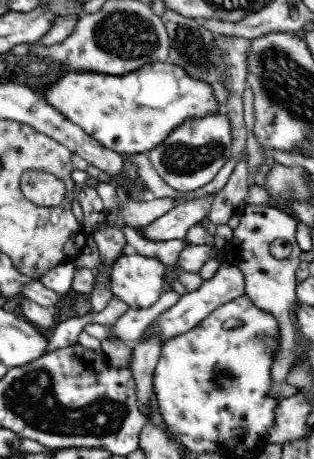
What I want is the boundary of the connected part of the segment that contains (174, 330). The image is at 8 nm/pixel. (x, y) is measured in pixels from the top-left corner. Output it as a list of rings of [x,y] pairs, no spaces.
[[[222,263],[219,265],[218,270],[214,272],[212,278],[206,278],[202,280],[202,284],[198,286],[198,290],[192,290],[182,295],[180,299],[164,311],[157,320],[157,330],[161,332],[162,344],[168,340],[168,338],[174,338],[184,332],[188,332],[190,328],[194,328],[195,324],[198,324],[200,320],[204,320],[212,310],[216,310],[218,306],[234,300],[245,293],[245,276],[243,270],[240,270],[235,264]]]

